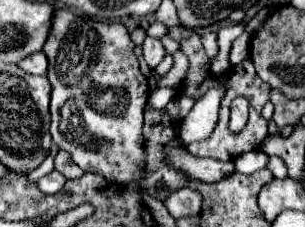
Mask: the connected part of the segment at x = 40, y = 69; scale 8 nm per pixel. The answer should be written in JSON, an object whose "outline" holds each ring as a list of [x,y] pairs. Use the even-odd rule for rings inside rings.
{"outline":[[[44,51],[32,53],[32,57],[26,57],[24,61],[18,61],[18,67],[24,69],[30,75],[46,75],[48,69],[48,57],[44,57]]]}

